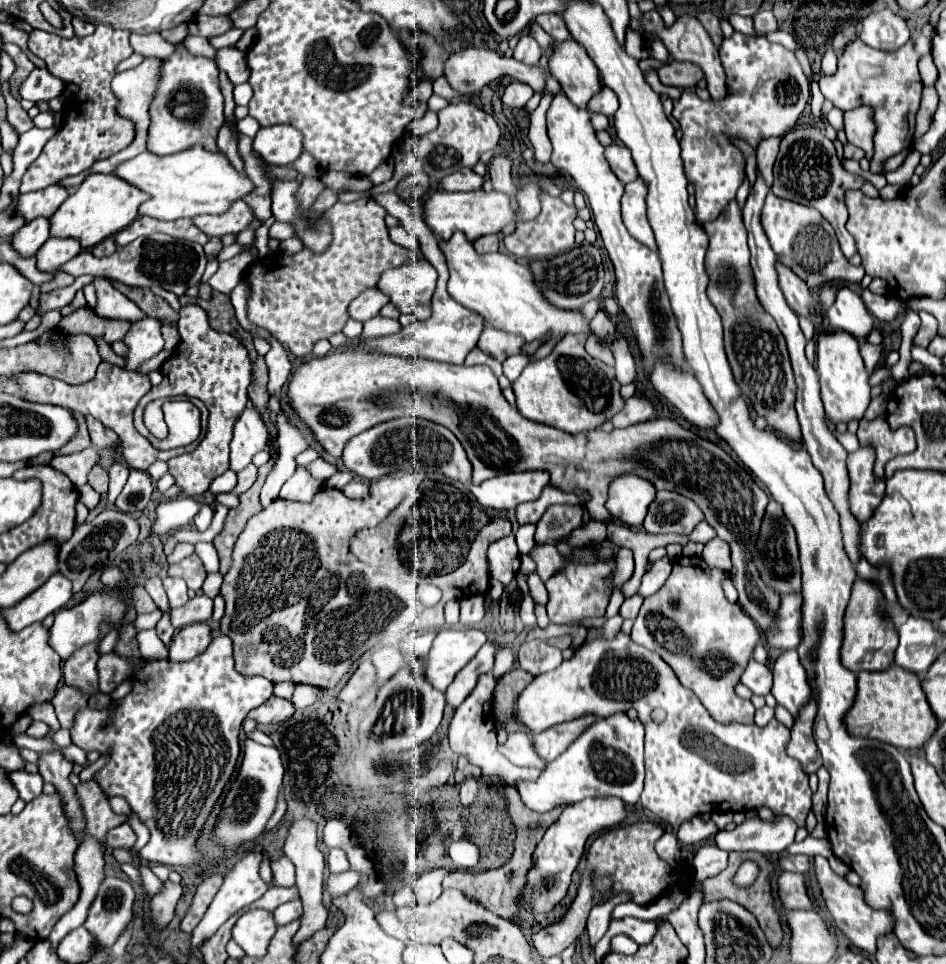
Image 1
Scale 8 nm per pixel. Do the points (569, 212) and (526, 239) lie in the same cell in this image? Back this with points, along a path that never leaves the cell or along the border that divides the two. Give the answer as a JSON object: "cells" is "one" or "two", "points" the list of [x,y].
{"cells":"one","points":[[555,224]]}

